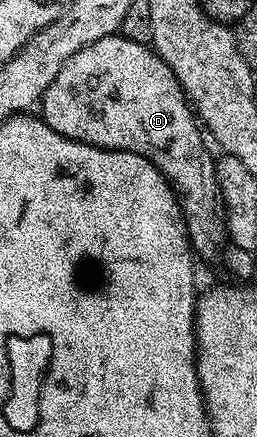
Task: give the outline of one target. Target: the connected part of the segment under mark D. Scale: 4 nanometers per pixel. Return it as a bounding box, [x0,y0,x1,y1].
[38,34,229,252]

